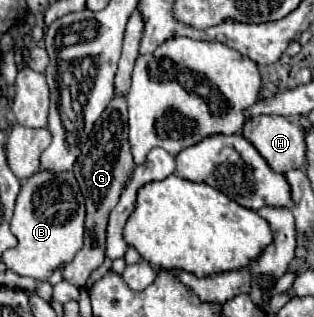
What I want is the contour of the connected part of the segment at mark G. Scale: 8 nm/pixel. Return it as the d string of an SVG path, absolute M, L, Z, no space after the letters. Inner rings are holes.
M116 96L110 102L110 106L102 112L102 116L96 120L94 130L90 132L74 164L74 176L86 200L86 234L84 234L82 250L76 254L76 258L70 264L64 266L64 278L72 282L76 288L84 288L90 274L96 268L100 268L106 258L106 222L110 210L118 204L124 184L130 180L134 168L136 164L130 154L128 130L126 130L126 100L122 96Z

